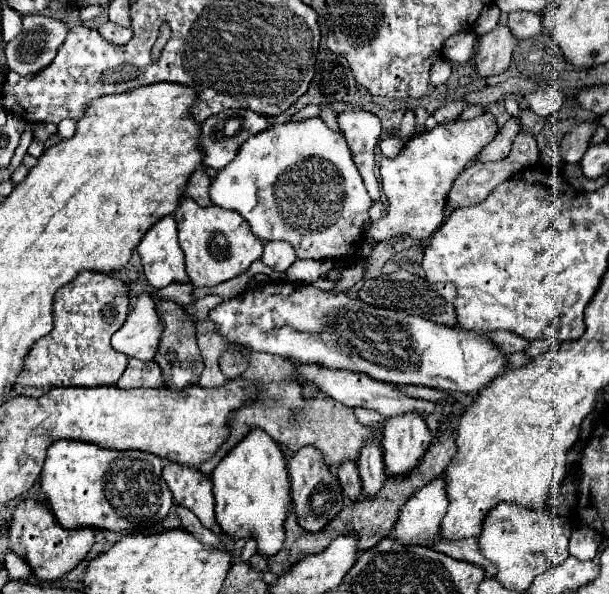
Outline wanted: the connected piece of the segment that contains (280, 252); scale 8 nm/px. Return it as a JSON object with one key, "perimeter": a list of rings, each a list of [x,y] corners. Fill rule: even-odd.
{"perimeter":[[[267,242],[261,262],[277,272],[285,272],[295,262],[295,252],[287,242]]]}

